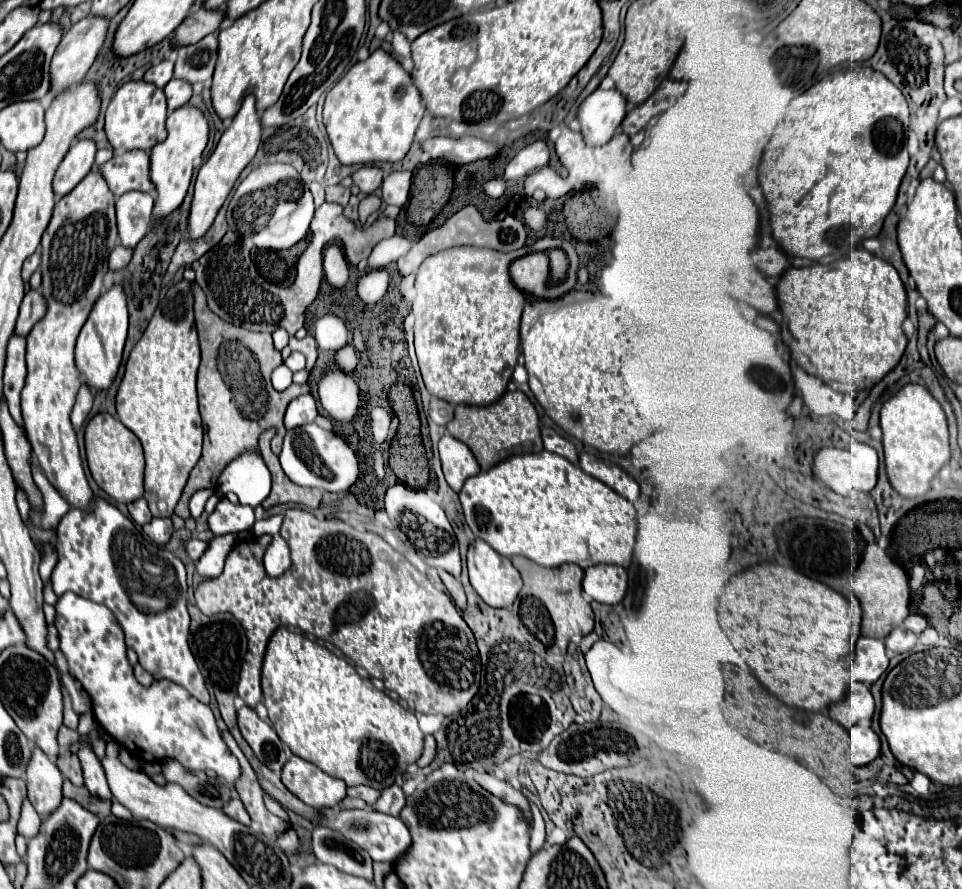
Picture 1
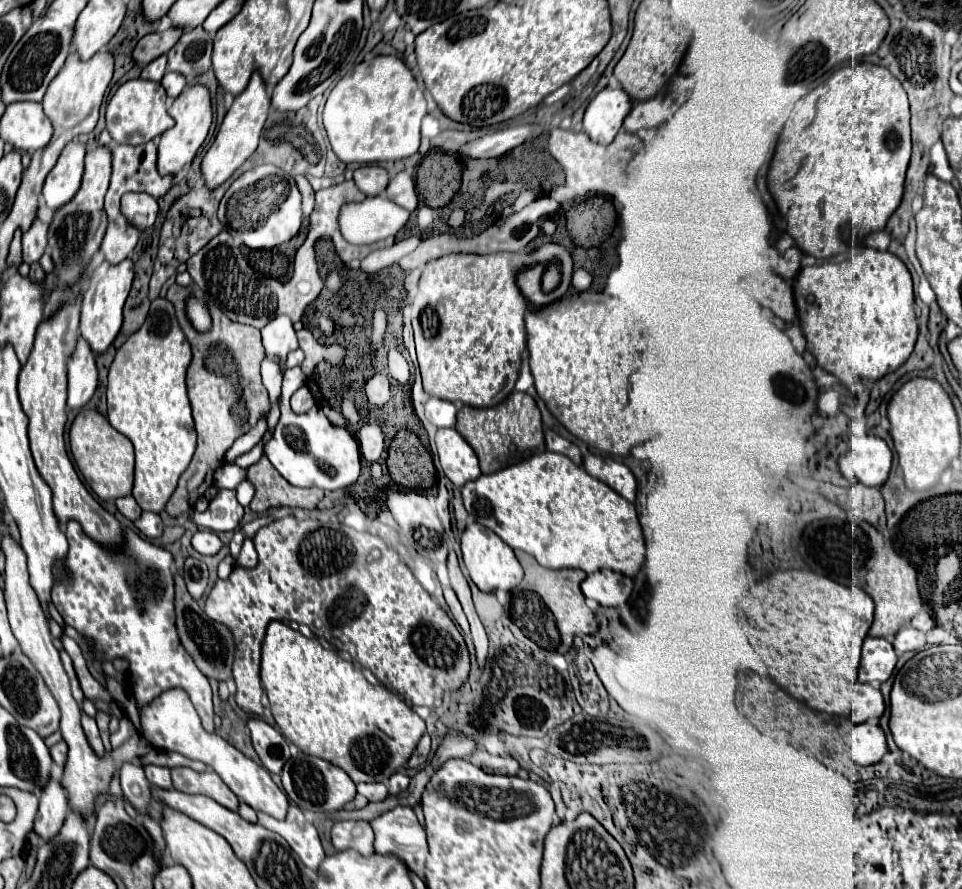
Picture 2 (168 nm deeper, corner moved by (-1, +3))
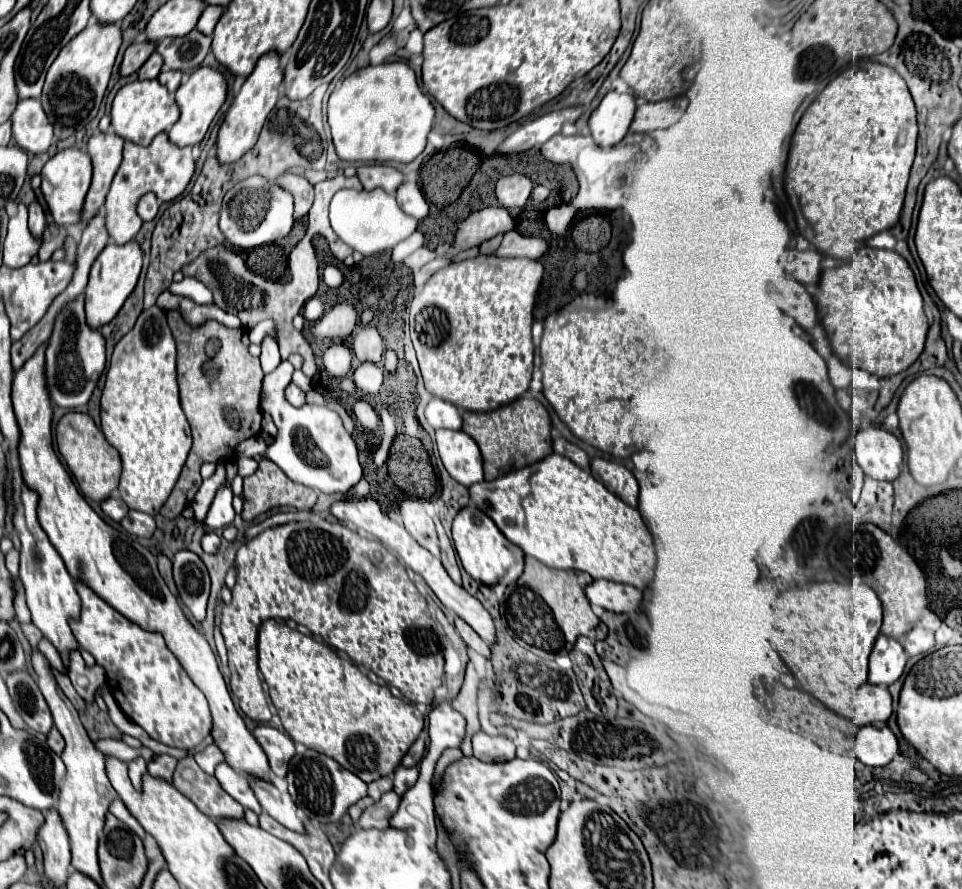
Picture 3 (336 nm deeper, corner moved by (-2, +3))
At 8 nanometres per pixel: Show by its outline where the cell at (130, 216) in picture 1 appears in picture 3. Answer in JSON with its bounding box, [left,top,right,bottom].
[138,193,158,221]

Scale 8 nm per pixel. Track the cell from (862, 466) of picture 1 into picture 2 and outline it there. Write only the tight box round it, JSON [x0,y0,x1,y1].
[837,435,891,489]

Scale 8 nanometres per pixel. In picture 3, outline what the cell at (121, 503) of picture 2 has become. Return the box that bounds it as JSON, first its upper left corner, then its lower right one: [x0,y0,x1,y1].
[102,495,128,521]

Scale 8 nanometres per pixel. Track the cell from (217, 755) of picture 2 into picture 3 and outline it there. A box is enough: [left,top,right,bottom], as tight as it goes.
[250,779,306,833]

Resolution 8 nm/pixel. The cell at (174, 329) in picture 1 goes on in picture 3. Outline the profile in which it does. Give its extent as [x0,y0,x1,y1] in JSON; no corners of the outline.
[100,307,192,515]

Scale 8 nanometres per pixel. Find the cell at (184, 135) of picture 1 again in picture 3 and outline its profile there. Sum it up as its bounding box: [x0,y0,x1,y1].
[168,67,228,147]

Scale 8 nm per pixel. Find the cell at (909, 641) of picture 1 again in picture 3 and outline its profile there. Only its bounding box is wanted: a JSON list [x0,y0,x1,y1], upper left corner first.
[902,627,936,657]

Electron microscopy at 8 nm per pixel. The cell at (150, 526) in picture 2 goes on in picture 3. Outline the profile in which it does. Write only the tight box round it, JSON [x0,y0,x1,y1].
[120,511,156,537]

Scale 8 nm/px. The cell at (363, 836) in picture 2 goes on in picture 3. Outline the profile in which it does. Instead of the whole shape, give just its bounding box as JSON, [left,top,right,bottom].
[358,791,400,829]

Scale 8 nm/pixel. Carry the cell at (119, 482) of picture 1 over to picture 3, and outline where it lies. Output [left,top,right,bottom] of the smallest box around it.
[56,413,122,501]

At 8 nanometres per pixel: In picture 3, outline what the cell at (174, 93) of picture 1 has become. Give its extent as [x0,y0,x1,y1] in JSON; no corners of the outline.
[158,71,182,93]

